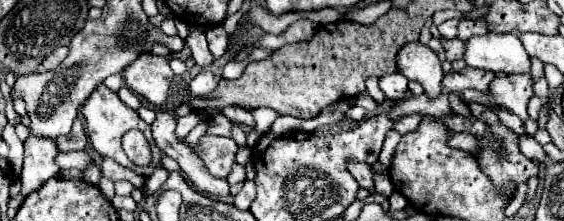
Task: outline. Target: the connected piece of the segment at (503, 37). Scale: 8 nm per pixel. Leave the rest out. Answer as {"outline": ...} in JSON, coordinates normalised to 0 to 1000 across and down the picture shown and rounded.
{"outline":[[[855,154],[826,190],[823,281],[869,326],[940,326],[940,253],[926,190],[904,154]]]}

